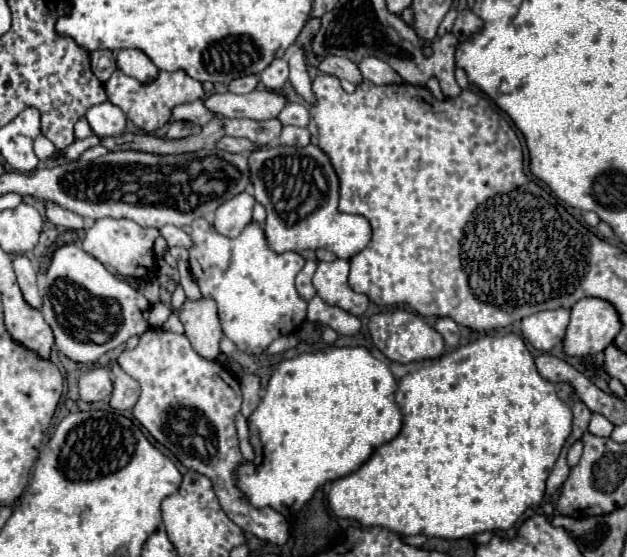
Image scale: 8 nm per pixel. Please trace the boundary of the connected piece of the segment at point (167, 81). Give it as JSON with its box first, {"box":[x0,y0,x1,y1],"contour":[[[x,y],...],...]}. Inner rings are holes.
{"box":[104,70,206,134],"contour":[[[116,70],[110,80],[104,84],[106,86],[106,94],[108,100],[112,104],[116,104],[118,108],[122,108],[122,112],[126,114],[126,118],[140,130],[146,134],[156,132],[158,128],[162,128],[164,124],[170,122],[172,118],[172,110],[178,104],[188,104],[194,100],[200,100],[206,96],[206,90],[202,86],[202,82],[190,78],[184,70],[176,70],[176,72],[160,72],[158,78],[150,84],[142,84],[136,78],[126,76],[122,70]]]}

